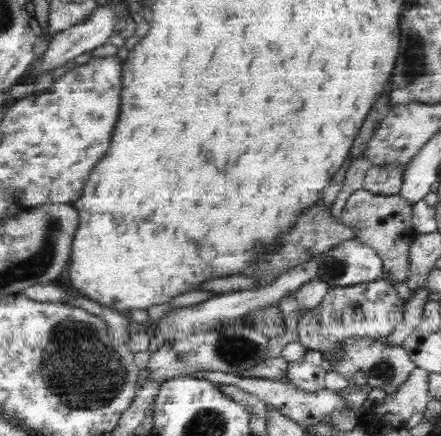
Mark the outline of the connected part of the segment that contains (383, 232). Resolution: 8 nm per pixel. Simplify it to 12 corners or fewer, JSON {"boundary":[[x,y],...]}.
{"boundary":[[353,192],[341,222],[409,280],[412,206],[399,194]]}

